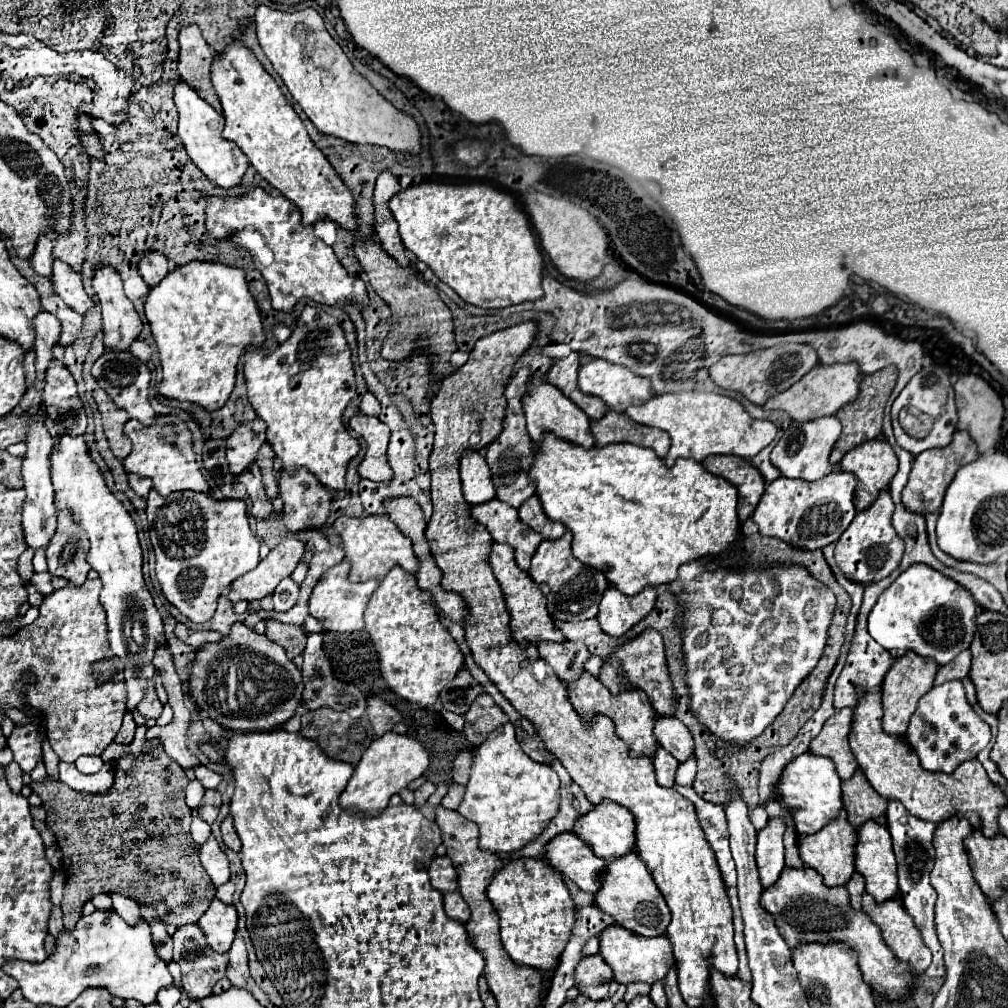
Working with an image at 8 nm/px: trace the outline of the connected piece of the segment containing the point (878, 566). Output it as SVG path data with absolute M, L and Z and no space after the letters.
M883 489L869 509L855 515L851 527L847 527L845 535L837 541L835 561L847 579L857 583L881 581L899 565L901 555L905 551L905 543L903 539L899 539L899 535L895 535L895 529L891 527L891 515L893 515L891 497L889 491Z

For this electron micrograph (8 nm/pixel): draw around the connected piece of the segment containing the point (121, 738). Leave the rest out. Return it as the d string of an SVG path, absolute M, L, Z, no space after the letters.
M127 711L125 713L125 717L123 717L123 725L121 725L121 729L119 729L119 735L115 737L115 741L117 743L121 743L121 745L129 745L131 741L133 741L133 735L135 735L135 721L133 721L133 715L131 715L131 711Z

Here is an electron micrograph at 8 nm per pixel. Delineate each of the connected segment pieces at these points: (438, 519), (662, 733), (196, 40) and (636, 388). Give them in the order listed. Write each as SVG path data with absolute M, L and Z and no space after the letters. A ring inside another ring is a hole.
M523 321L513 327L495 331L491 335L481 337L473 351L469 353L469 361L447 375L441 385L437 395L431 399L431 421L435 425L435 445L429 457L431 465L431 499L433 499L433 517L427 523L427 541L431 545L431 553L443 571L443 581L441 587L447 591L453 591L465 599L465 639L467 645L473 653L475 663L487 673L487 677L495 683L495 687L507 697L507 701L521 713L521 717L529 719L533 723L535 733L541 737L545 743L545 749L551 751L563 767L569 771L573 783L577 783L587 799L591 799L593 805L597 805L601 799L611 799L625 809L629 809L635 817L635 845L639 857L645 861L647 869L651 871L659 891L665 895L665 901L671 909L671 923L667 927L667 937L671 939L673 945L673 955L677 961L677 975L679 975L679 991L689 1007L699 1007L703 1003L713 1003L711 993L709 993L709 957L713 955L713 965L717 971L725 975L735 975L737 973L737 951L733 943L733 921L731 921L731 903L727 899L727 889L723 887L723 875L719 871L719 865L715 863L715 851L711 851L711 845L707 843L707 837L703 835L703 829L699 827L699 817L695 811L695 805L679 795L675 787L661 787L655 781L655 771L653 771L653 761L649 757L633 757L627 751L627 745L615 735L615 723L609 717L595 717L591 721L585 721L567 701L565 695L565 683L559 681L555 673L549 673L543 681L537 681L533 675L531 661L539 659L535 645L525 645L521 647L519 641L511 635L509 629L509 615L505 609L503 593L501 587L489 567L487 555L491 547L491 537L485 529L481 529L479 523L471 517L469 503L465 503L465 497L461 493L461 481L459 481L459 457L465 449L481 449L489 445L491 441L497 439L503 419L505 419L505 409L507 409L507 399L505 399L505 387L507 381L513 377L513 365L519 361L519 357L531 347L539 331L539 325L535 321Z
M655 717L655 737L657 743L667 749L677 761L685 761L689 755L693 755L693 739L691 733L683 723L679 723L677 717Z
M185 25L179 31L179 75L187 81L211 107L221 111L219 99L211 85L209 67L213 63L213 47L203 39L197 25Z
M583 359L581 369L579 369L579 387L581 387L581 391L603 399L603 403L611 411L619 411L619 413L625 411L629 405L647 403L647 399L651 399L655 395L653 387L651 387L651 379L639 377L633 371L629 371L627 367L613 365L605 359Z

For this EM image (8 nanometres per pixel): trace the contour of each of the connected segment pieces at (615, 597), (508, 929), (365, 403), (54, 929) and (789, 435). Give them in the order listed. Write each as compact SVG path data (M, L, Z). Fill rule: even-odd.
M613 585L601 597L599 603L599 623L607 635L621 637L639 619L643 619L655 605L655 587L643 587L639 595L623 595Z
M533 857L515 859L515 861L507 863L493 877L493 881L487 887L487 897L499 913L501 941L503 941L503 947L509 953L509 957L517 965L535 967L535 969L541 969L541 971L553 969L559 961L559 955L563 953L563 949L569 941L571 927L573 927L573 921L575 921L575 903L569 895L569 889L565 885L565 881L563 881L563 875L559 871L555 871L545 859L533 859Z
M367 391L367 393L363 395L359 409L361 409L361 413L365 413L365 415L379 415L379 411L381 411L379 401L377 401L377 397L375 397L371 391Z
M55 905L53 911L51 911L51 919L49 919L49 933L51 933L53 937L57 937L57 933L61 931L61 927L63 927L63 921L61 921L61 909Z
M819 417L813 421L791 421L791 425L785 429L783 437L777 441L777 445L771 451L771 463L781 471L785 477L805 479L805 481L817 481L823 475L827 475L835 465L829 463L829 453L841 433L839 419L833 417Z

